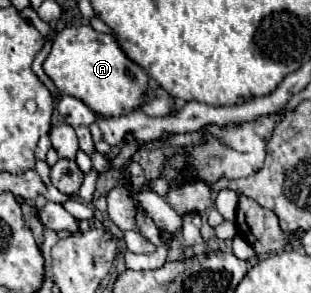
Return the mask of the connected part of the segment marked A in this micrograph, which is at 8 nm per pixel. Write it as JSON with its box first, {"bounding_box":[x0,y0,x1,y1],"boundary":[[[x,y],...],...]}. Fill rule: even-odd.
{"bounding_box":[43,26,149,116],"boundary":[[[65,26],[55,36],[43,70],[61,94],[83,100],[91,110],[103,116],[121,116],[137,110],[149,86],[149,76],[139,64],[125,56],[117,40],[109,34],[99,34],[91,26]]]}

